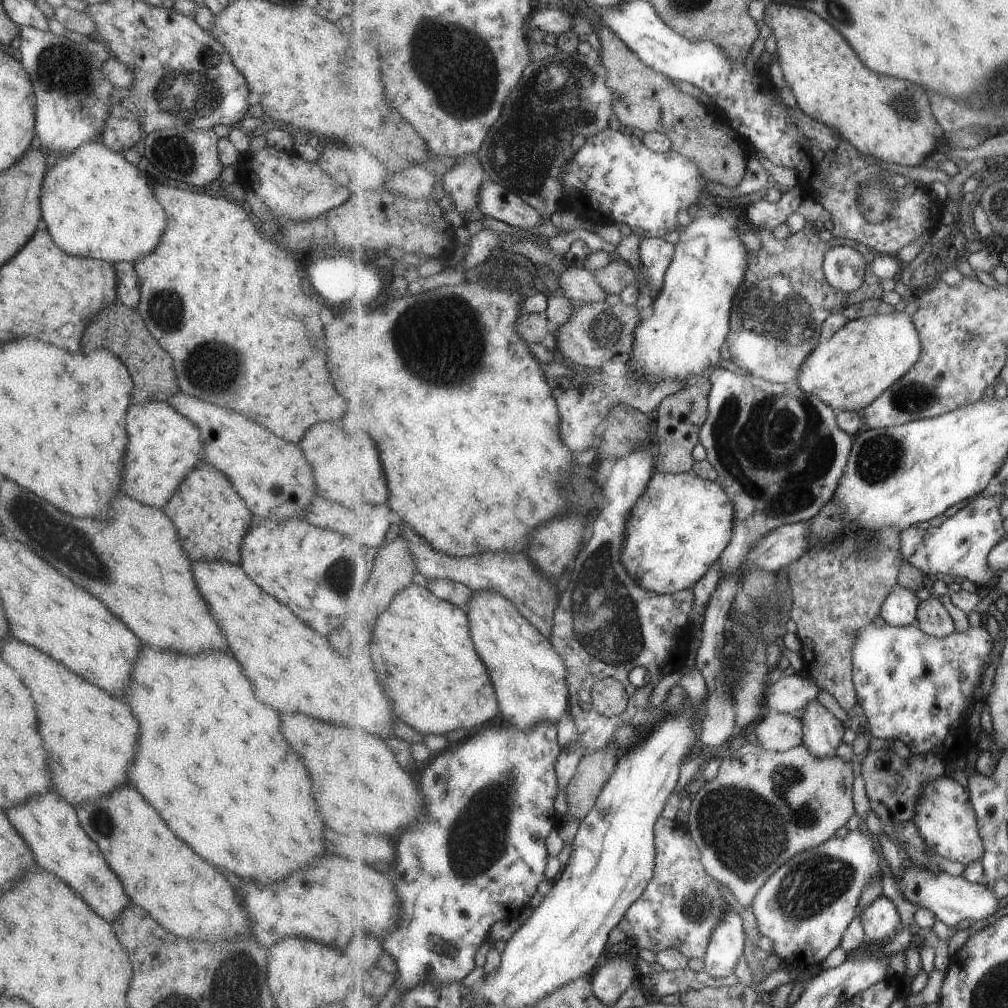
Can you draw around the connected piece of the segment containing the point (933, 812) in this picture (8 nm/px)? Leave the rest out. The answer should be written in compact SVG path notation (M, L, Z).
M948 774L926 783L913 821L919 826L920 834L938 854L949 858L952 862L968 865L976 860L982 862L987 848L967 783L964 778L956 780Z

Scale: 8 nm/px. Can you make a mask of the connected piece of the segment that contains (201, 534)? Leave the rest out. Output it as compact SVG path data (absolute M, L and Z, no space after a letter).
M202 460L185 476L162 510L173 520L179 541L190 560L226 561L240 565L244 534L254 515L238 496L230 479Z

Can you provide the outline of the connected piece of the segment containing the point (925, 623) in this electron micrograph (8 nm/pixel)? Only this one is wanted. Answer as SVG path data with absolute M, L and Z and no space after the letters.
M931 596L928 600L921 601L919 617L916 623L924 632L941 639L948 638L956 632L954 616L934 596Z

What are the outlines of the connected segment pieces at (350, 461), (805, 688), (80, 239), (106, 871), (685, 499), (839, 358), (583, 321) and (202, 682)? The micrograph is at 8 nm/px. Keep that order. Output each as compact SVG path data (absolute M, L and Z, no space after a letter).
M334 422L314 424L297 444L313 468L315 492L346 508L353 504L390 505L391 487L378 442L366 434L344 434Z
M800 674L782 677L767 690L766 713L801 714L820 696L819 685L814 678Z
M99 140L84 143L69 155L59 157L56 164L45 172L40 202L41 218L46 222L54 242L66 254L77 257L102 259L109 263L122 260L132 262L138 256L142 258L150 254L159 245L162 230L166 226L164 208L154 198L146 176L128 163L123 154L110 150Z
M48 790L42 796L38 794L30 802L22 802L6 810L6 816L32 848L36 862L70 885L75 894L82 897L94 912L112 922L129 905L130 900L117 874L108 866L98 845L82 828L76 818L76 810L64 802L58 792Z
M696 473L653 474L645 496L629 518L629 537L622 553L630 574L642 587L661 595L677 593L692 588L710 572L710 568L721 558L733 540L737 520L737 506L720 482L702 478Z
M889 312L852 319L829 341L820 343L803 364L797 382L807 393L819 396L838 412L853 410L862 414L882 394L892 388L896 381L906 376L922 358L925 346L912 316L903 312Z
M604 301L574 304L573 319L559 330L557 352L565 356L574 367L588 371L599 371L604 364L623 362L628 364L636 349L637 328L644 320L642 309L623 302L617 305Z
M146 644L142 646L138 656L140 658L136 658L134 670L130 674L130 686L126 688L126 698L124 698L124 702L134 712L136 720L140 718L136 760L128 770L128 780L160 812L160 816L170 826L170 830L174 830L174 834L178 834L178 838L182 838L198 856L212 862L214 866L226 868L232 874L236 872L242 878L252 878L252 880L258 880L264 884L276 882L294 870L298 870L300 866L314 862L320 854L324 854L324 844L322 844L324 824L320 820L318 806L316 806L314 798L310 796L312 794L312 780L306 772L306 766L302 764L298 754L290 748L290 744L282 736L280 714L254 698L254 692L252 692L254 688L248 682L248 678L242 674L242 668L234 660L234 656L226 654L226 652L216 652L216 650L208 650L208 652L198 654L198 656L196 654L194 656L174 654L172 650L158 650L156 652L152 646L146 646Z

